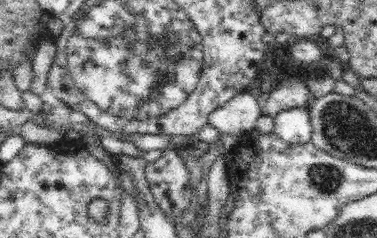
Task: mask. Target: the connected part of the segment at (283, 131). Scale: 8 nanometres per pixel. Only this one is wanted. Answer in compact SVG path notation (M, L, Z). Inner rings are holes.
M310 105L284 109L275 118L275 132L291 142L307 143L313 137L313 118Z

